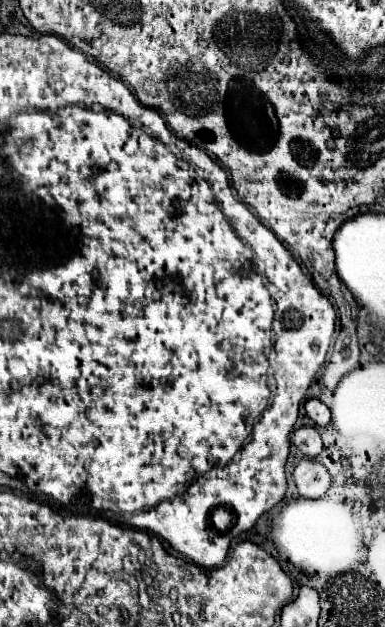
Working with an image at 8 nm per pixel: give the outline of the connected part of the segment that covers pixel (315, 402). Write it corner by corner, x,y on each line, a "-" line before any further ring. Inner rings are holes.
307,399
305,401
305,411
319,427
325,427
329,423
329,419
331,419
329,407
323,401
319,401
319,399

